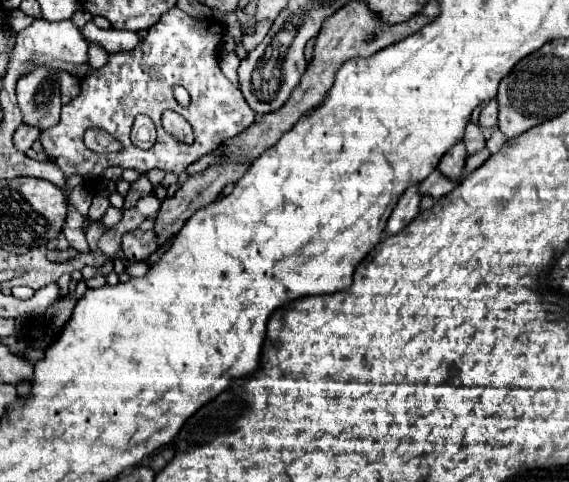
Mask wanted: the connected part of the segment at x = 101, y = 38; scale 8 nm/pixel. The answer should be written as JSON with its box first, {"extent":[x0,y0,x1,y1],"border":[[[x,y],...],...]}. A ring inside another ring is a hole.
{"extent":[81,22,143,54],"border":[[[87,22],[81,28],[81,32],[89,42],[95,42],[95,44],[103,46],[109,54],[123,52],[123,50],[133,50],[139,44],[139,40],[143,38],[139,32],[125,32],[125,30],[115,30],[115,28],[101,30],[93,22]]]}

